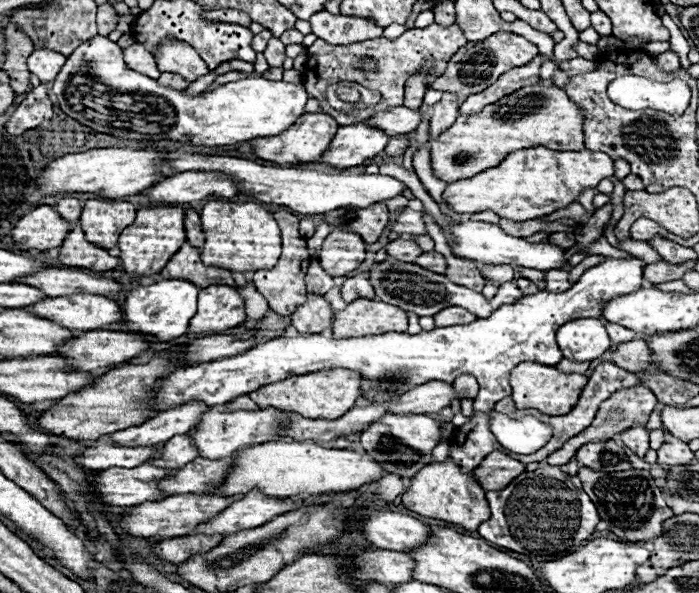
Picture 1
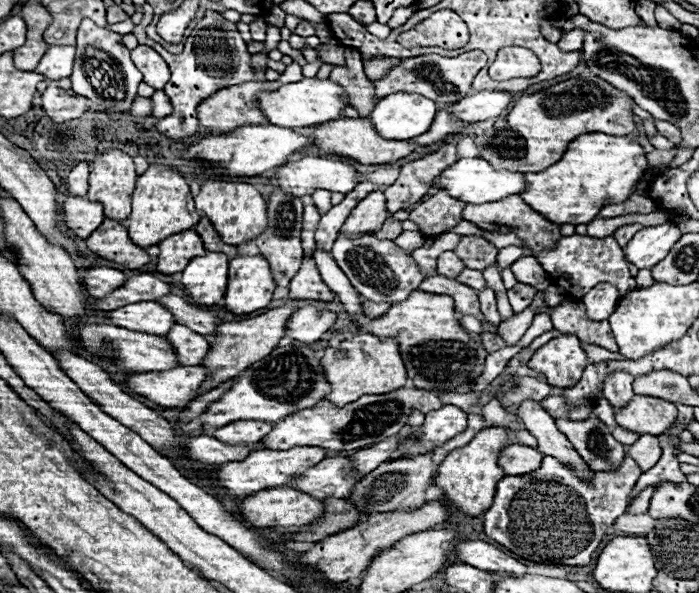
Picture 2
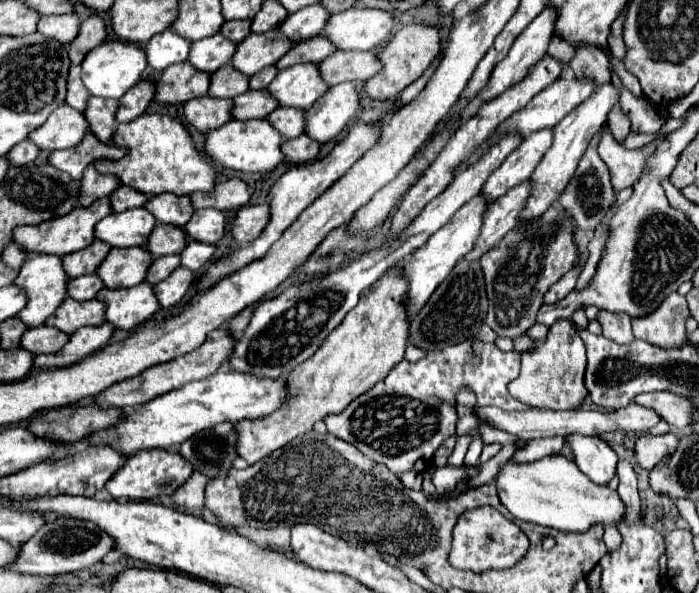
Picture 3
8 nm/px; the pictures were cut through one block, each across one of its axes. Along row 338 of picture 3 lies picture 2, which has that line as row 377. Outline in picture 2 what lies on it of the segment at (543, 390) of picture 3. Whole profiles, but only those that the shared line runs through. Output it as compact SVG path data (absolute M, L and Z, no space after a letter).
M560 336L538 348L532 354L528 366L532 366L538 374L544 374L546 380L548 372L556 372L556 376L548 380L550 386L572 388L580 382L582 372L588 366L588 358L580 348L580 340L576 336Z

